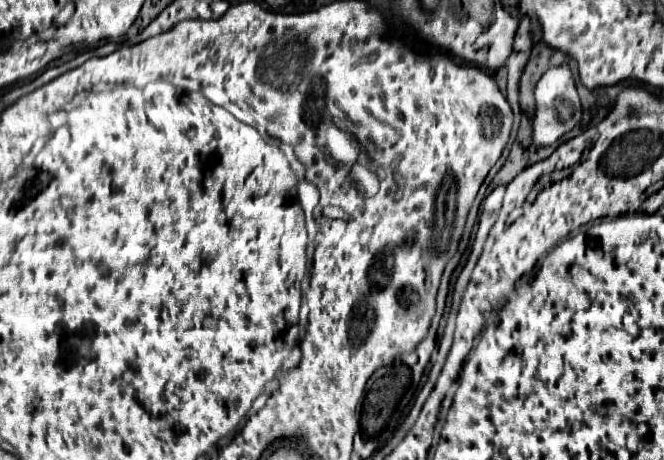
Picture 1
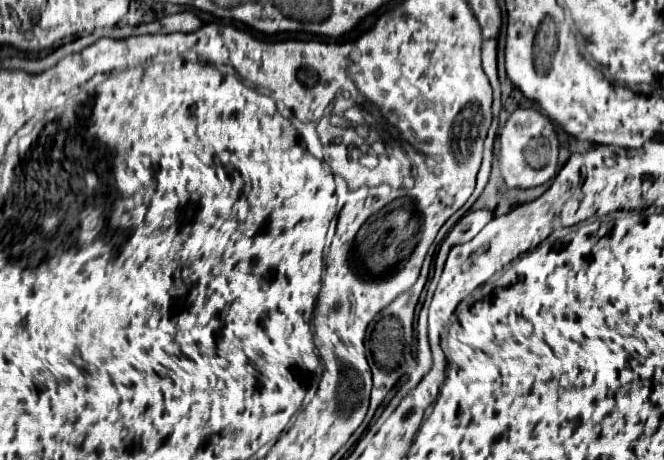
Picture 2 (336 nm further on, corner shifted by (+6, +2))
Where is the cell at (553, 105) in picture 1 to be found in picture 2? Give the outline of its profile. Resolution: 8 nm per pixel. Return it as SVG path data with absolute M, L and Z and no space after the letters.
M516 110L498 136L498 168L506 188L534 188L548 182L556 174L558 138L554 124L536 110Z

